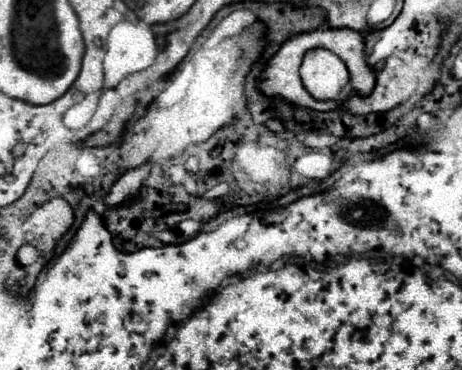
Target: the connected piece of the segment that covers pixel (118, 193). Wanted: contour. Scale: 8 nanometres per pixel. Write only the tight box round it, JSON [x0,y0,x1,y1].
[108,162,150,208]

